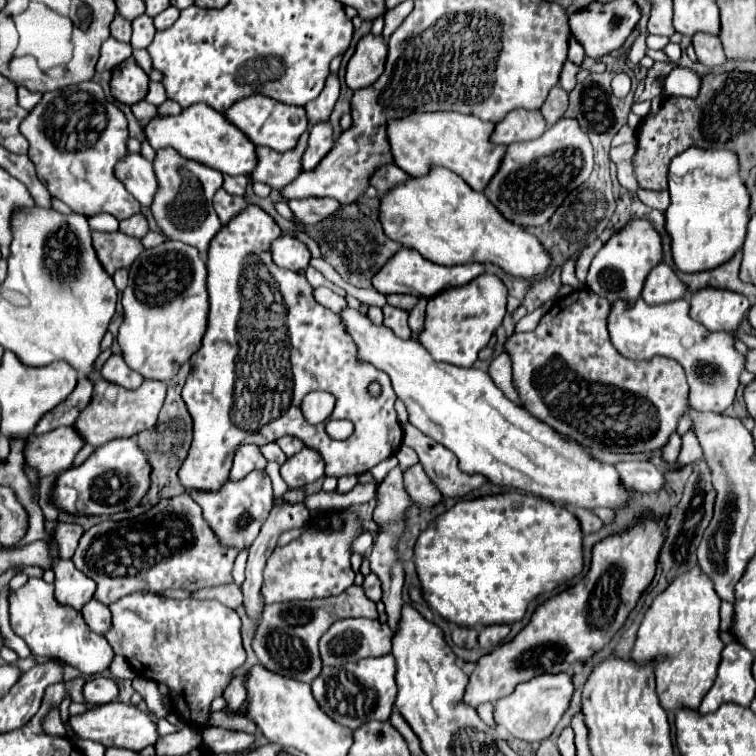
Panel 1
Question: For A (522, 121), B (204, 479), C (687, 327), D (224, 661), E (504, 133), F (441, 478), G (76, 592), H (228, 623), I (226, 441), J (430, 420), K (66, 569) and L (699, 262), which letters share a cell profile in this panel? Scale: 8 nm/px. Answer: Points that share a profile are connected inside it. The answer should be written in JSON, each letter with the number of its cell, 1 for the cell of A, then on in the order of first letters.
{"A":1,"B":2,"C":3,"D":4,"E":1,"F":5,"G":6,"H":4,"I":2,"J":7,"K":6,"L":8}

